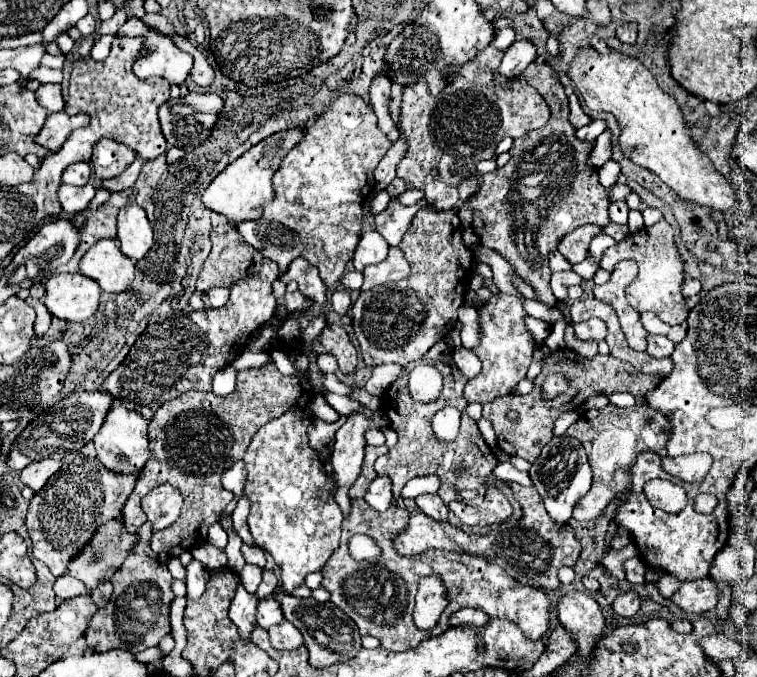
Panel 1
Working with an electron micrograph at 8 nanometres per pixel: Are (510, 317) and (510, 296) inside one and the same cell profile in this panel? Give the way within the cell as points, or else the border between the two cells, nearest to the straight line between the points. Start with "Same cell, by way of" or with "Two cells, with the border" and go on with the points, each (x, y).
Same cell, by way of (514, 305)

